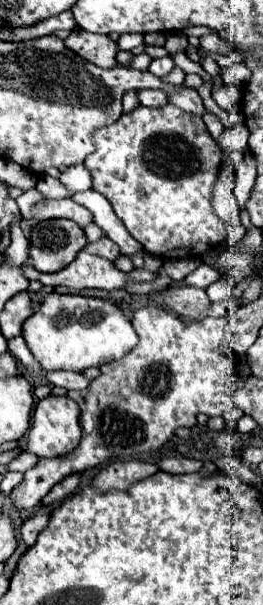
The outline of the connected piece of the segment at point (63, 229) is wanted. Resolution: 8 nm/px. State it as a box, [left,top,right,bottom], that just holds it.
[29,219,85,273]

